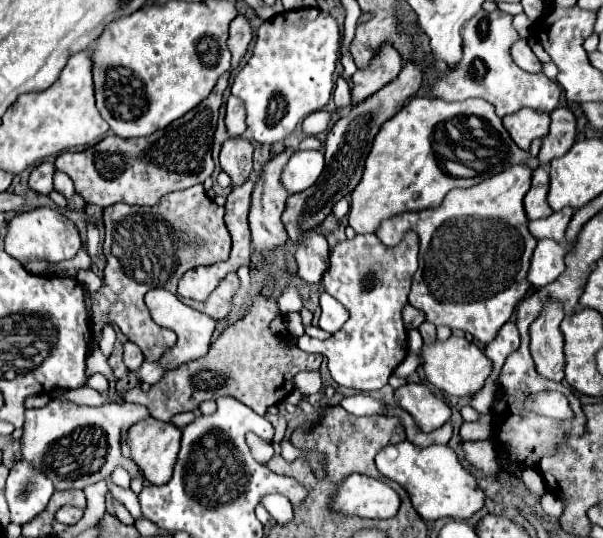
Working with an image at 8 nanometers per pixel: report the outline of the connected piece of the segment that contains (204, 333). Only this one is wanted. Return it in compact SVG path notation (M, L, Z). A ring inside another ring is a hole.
M151 289L151 291L145 295L145 299L147 299L147 307L149 307L149 311L151 311L153 321L155 321L157 325L161 325L161 327L169 327L169 329L175 331L175 335L177 335L175 347L171 347L171 351L167 351L167 355L163 355L163 357L159 359L159 363L171 363L171 367L175 369L175 367L181 367L183 363L189 363L189 361L193 361L193 359L199 359L199 357L203 357L203 355L207 353L209 343L211 343L211 335L213 335L213 331L215 331L213 319L211 319L209 315L199 313L199 311L195 311L195 309L183 305L183 303L179 301L179 297L173 295L171 291L167 291L167 289Z

